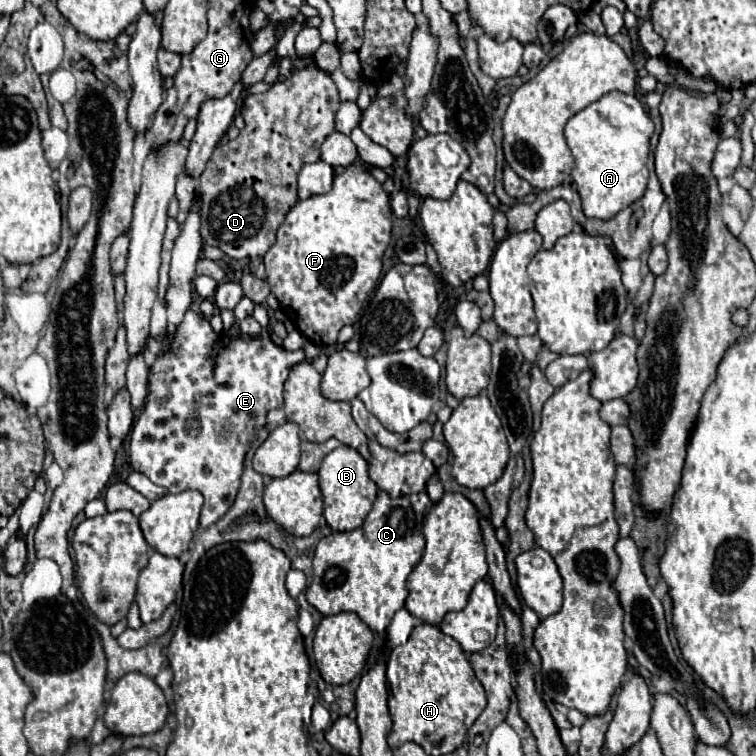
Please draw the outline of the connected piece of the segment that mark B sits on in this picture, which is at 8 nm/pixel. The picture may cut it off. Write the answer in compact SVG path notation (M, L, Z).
M341 444L339 448L335 448L333 452L329 452L323 458L317 474L319 474L321 492L323 492L323 508L325 508L327 526L337 532L347 532L347 530L359 528L363 524L363 520L367 518L367 514L375 502L377 490L379 490L367 474L365 458L357 450Z

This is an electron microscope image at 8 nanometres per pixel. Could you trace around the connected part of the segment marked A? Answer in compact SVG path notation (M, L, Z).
M609 92L597 102L569 118L565 138L575 156L571 178L583 202L583 210L591 218L609 220L629 204L643 198L647 188L647 158L653 122L643 104L633 94Z

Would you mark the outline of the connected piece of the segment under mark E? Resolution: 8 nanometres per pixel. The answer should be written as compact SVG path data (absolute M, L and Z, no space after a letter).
M187 310L167 350L159 354L149 368L147 404L131 432L129 452L133 468L145 474L151 482L167 488L171 494L199 490L205 498L199 524L203 528L211 526L235 502L237 490L241 486L245 452L249 450L255 432L265 426L267 412L273 408L283 408L283 384L289 378L293 366L303 360L303 350L289 352L273 344L267 334L255 338L243 334L217 334L209 320L205 320L199 312Z

